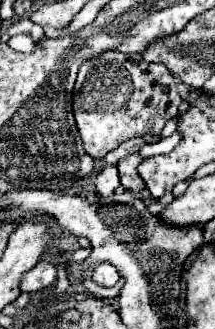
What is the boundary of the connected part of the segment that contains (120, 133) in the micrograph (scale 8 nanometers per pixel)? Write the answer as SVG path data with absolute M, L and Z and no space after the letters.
M118 51L102 53L86 61L74 87L74 119L84 143L84 149L94 159L104 159L106 153L132 137L160 135L166 121L178 115L180 93L176 77L160 63L146 63L138 53L124 55Z

